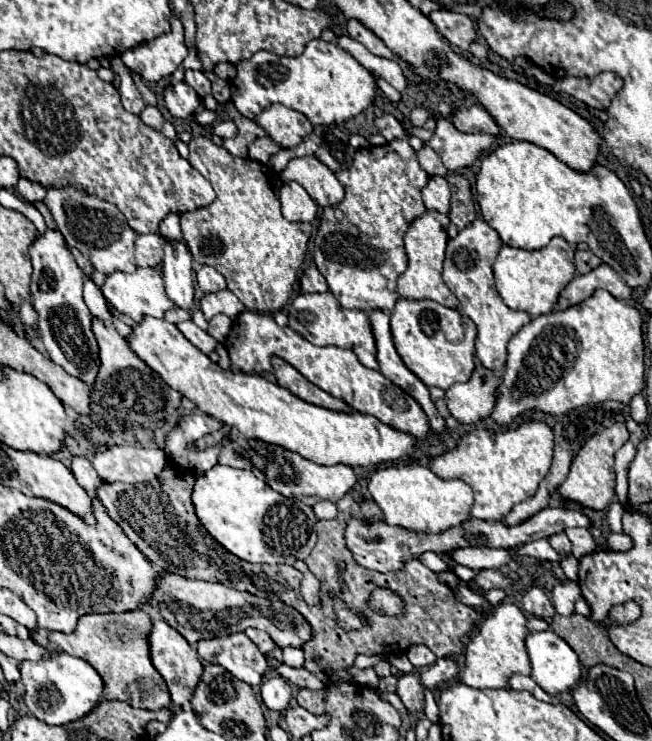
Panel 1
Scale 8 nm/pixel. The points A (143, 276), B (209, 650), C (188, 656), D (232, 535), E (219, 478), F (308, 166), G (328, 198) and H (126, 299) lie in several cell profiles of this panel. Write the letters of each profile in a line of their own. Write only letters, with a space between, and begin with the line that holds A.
A H
B
C
D E
F G

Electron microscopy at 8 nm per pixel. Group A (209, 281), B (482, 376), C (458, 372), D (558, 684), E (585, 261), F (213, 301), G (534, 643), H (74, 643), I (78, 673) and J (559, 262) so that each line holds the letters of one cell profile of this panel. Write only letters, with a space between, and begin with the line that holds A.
A
B
C
D G
E
F
H
I
J

